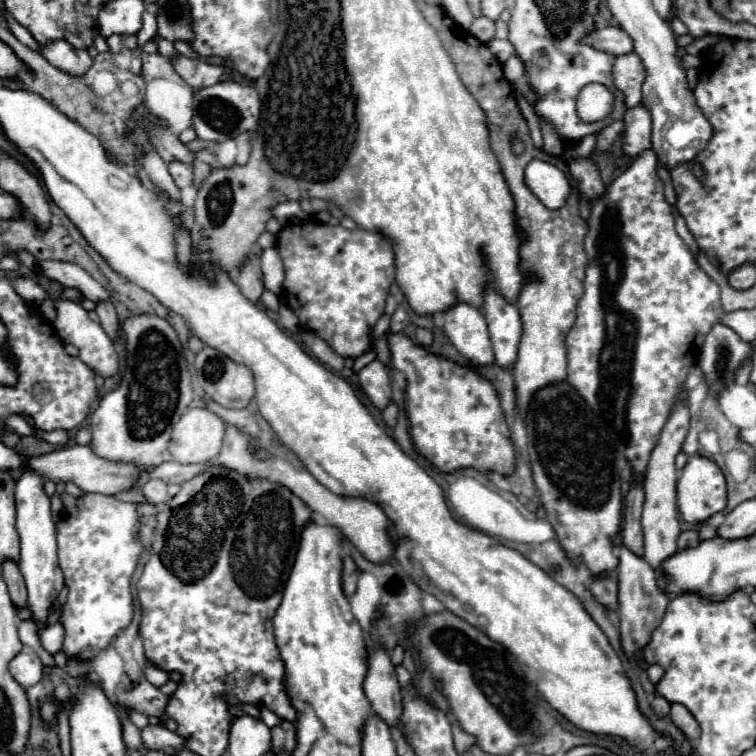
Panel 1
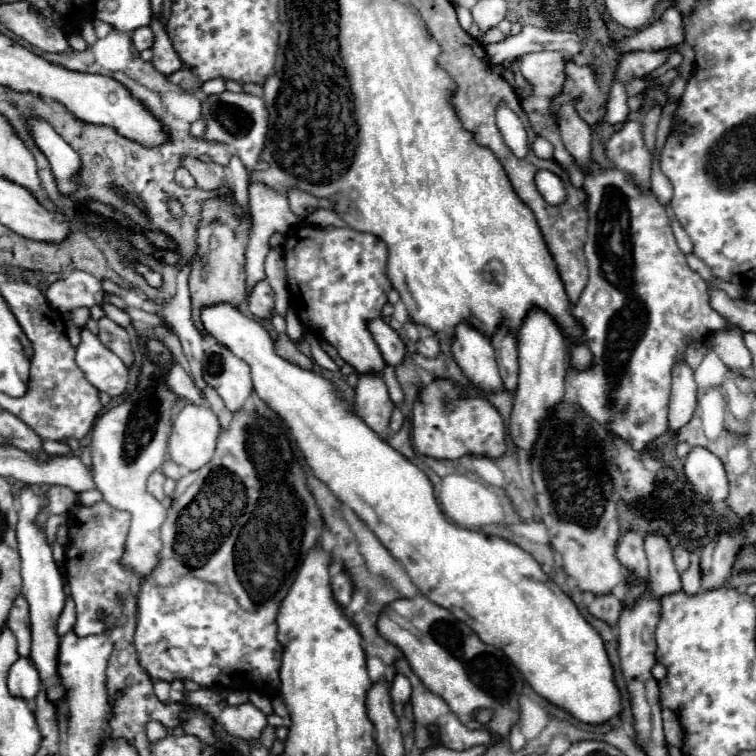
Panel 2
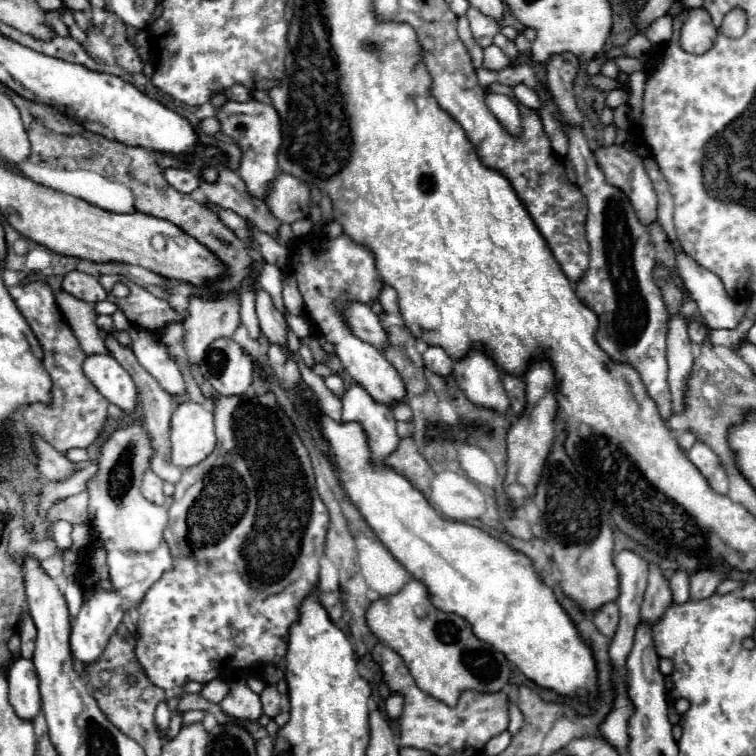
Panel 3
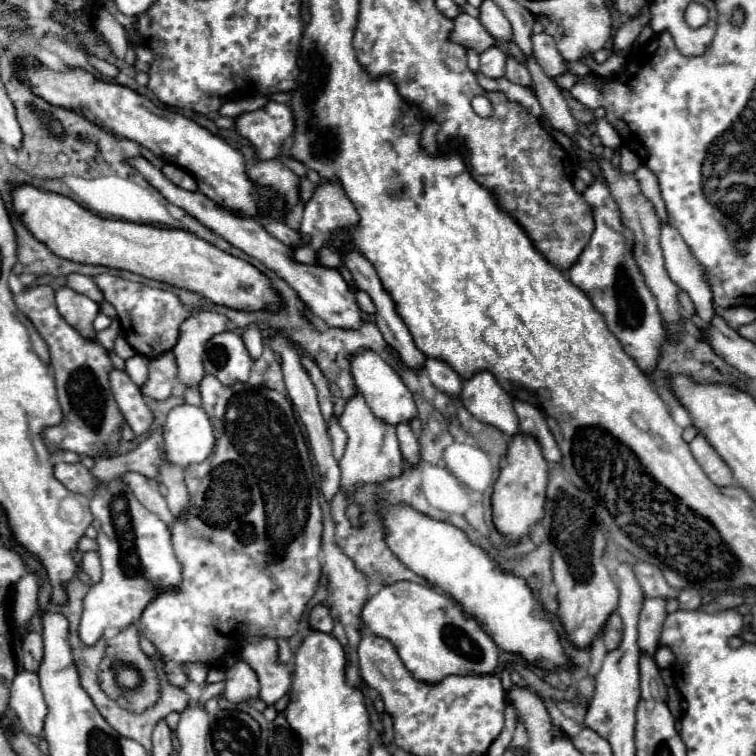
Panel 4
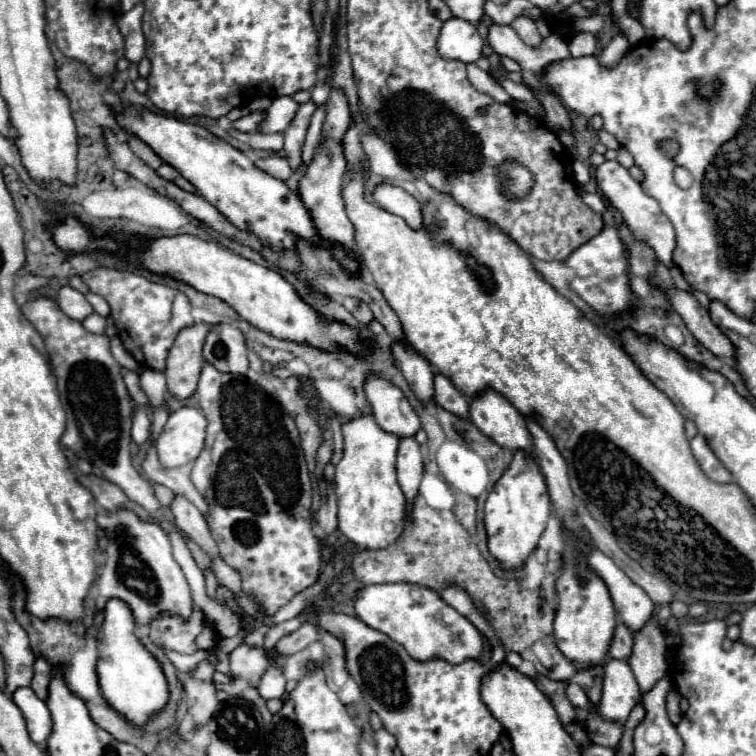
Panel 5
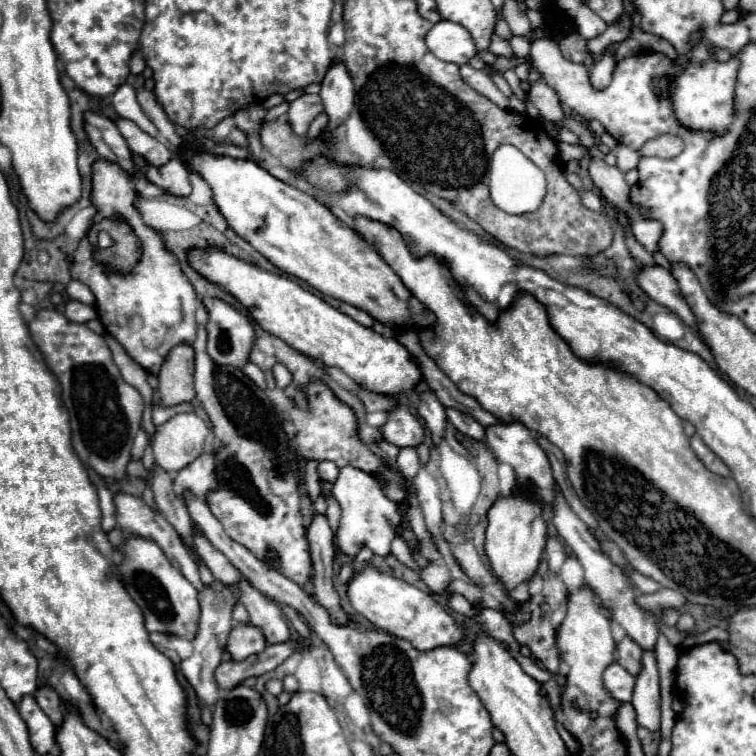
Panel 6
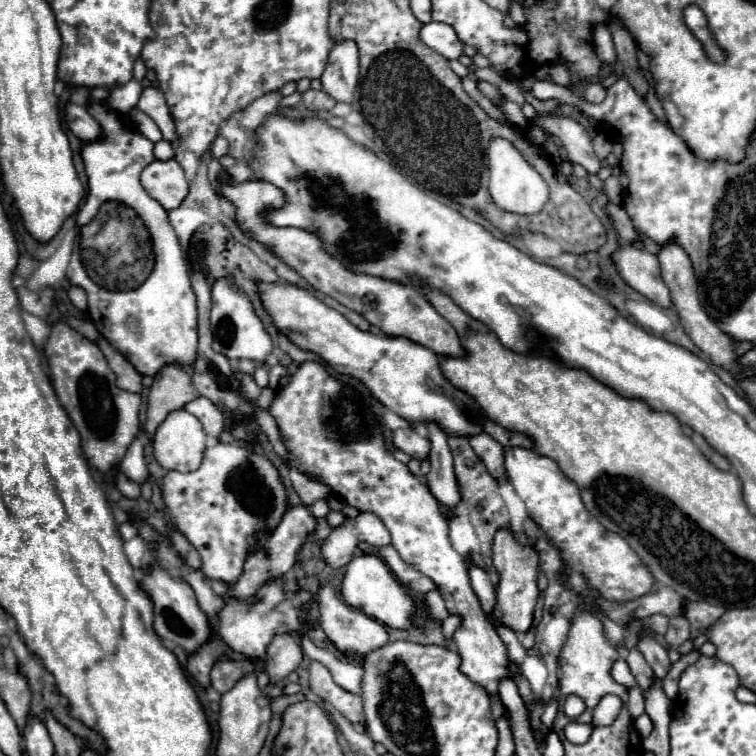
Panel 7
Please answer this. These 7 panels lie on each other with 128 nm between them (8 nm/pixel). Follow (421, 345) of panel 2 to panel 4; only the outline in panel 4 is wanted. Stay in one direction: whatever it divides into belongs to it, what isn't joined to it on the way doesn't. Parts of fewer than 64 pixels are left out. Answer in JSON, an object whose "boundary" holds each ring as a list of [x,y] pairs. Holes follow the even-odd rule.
{"boundary":[[[426,358],[424,368],[426,368],[428,376],[430,376],[430,382],[438,390],[442,390],[442,392],[446,392],[450,396],[458,396],[460,394],[462,378],[450,364],[446,364],[444,360],[438,360],[438,358]]]}

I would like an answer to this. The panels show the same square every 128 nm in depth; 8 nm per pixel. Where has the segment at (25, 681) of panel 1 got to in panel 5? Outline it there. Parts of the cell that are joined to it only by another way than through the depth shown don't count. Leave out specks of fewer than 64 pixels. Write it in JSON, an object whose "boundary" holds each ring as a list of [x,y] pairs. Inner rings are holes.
{"boundary":[[[18,688],[12,694],[14,704],[20,708],[20,712],[26,718],[26,726],[28,726],[28,734],[36,744],[46,742],[46,738],[50,736],[52,730],[52,720],[50,720],[50,710],[46,708],[46,702],[40,700],[36,696],[36,692],[32,692],[32,688]]]}

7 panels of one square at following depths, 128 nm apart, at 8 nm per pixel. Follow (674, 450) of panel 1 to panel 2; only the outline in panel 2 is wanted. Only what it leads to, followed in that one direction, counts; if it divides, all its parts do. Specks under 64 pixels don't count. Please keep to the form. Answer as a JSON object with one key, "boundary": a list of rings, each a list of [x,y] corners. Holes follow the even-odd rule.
{"boundary":[[[682,362],[672,370],[672,394],[670,394],[670,412],[668,412],[668,430],[676,434],[686,426],[694,414],[698,402],[698,390],[694,382],[694,372]],[[650,532],[646,534],[646,554],[648,554],[648,586],[650,592],[658,598],[682,590],[682,580],[674,564],[672,556],[672,544],[666,536]]]}

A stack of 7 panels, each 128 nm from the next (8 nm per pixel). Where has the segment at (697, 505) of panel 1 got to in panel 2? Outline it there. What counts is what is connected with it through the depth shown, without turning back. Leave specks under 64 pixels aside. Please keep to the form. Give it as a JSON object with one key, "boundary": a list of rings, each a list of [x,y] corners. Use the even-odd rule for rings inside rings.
{"boundary":[[[696,446],[686,456],[686,482],[692,492],[704,502],[724,502],[728,498],[728,478],[722,462],[706,448]]]}

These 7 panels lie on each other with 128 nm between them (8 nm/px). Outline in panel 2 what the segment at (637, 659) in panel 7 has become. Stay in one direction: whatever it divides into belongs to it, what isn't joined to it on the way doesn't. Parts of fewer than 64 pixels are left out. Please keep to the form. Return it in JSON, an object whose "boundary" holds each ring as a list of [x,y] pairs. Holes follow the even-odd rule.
{"boundary":[[[600,594],[600,596],[594,596],[588,610],[590,610],[592,616],[596,616],[596,618],[608,622],[610,626],[614,626],[620,612],[622,612],[622,602],[614,594]]]}

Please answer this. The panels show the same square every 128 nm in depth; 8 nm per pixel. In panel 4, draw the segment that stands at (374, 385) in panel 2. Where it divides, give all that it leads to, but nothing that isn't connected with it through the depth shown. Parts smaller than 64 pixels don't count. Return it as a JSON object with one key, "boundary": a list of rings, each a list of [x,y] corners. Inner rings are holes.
{"boundary":[[[354,394],[340,416],[340,426],[348,434],[348,444],[346,452],[340,460],[340,470],[342,470],[342,488],[352,490],[358,484],[366,482],[382,482],[390,476],[398,476],[404,466],[404,458],[400,452],[400,444],[396,438],[396,428],[392,424],[382,422],[380,418],[374,416],[374,412],[368,408],[366,400],[360,394]]]}

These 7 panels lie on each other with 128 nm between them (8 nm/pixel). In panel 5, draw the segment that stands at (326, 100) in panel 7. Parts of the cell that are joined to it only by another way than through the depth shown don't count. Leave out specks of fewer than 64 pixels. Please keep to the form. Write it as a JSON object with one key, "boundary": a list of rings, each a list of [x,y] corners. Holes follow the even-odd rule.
{"boundary":[[[306,102],[300,104],[300,110],[296,112],[292,124],[286,128],[284,132],[284,150],[288,154],[288,164],[292,170],[298,170],[302,160],[300,160],[300,152],[302,152],[302,144],[304,144],[304,136],[310,124],[310,118],[316,110],[314,102]]]}

